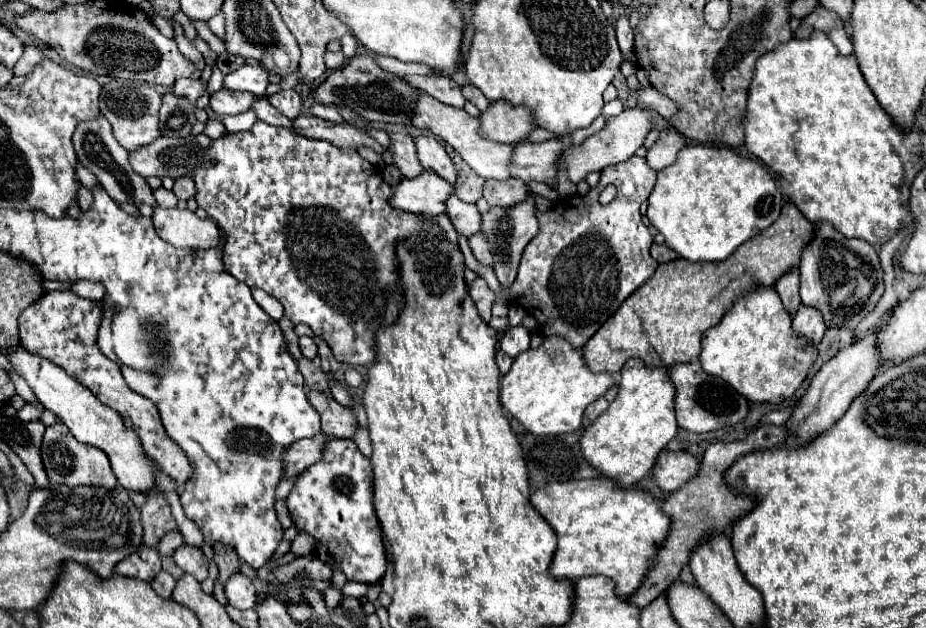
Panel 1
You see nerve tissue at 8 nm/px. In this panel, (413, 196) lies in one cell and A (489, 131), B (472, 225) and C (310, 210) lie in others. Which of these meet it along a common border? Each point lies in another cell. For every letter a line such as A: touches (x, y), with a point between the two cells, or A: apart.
A: apart
B: touches (445, 201)
C: touches (400, 208)

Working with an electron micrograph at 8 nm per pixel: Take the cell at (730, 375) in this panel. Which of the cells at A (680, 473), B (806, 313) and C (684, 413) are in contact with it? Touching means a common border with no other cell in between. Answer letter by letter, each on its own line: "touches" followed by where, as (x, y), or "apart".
A: apart
B: touches (800, 337)
C: touches (718, 377)

